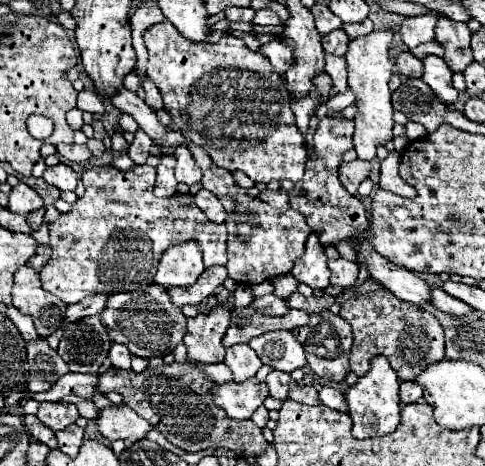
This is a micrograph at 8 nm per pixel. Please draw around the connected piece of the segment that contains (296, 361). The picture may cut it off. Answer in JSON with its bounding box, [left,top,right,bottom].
[249,331,307,373]

